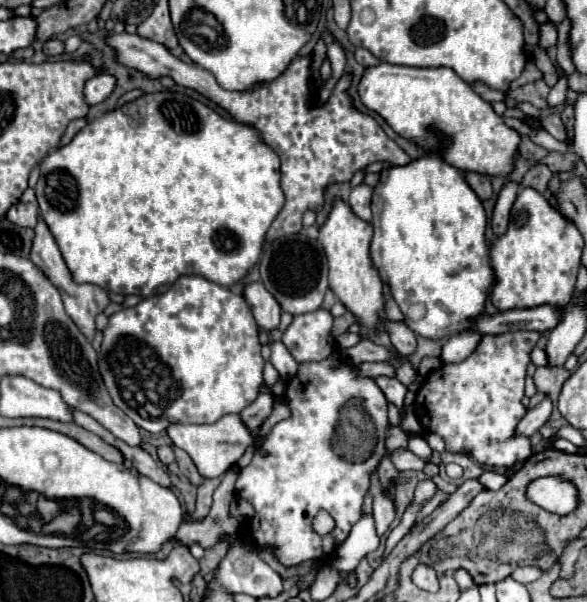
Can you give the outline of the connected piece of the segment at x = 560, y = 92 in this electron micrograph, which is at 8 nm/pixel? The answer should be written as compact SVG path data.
M561 75L559 81L557 81L557 85L551 89L551 93L547 97L547 103L549 103L551 109L555 109L555 107L563 105L565 101L567 101L567 77Z

